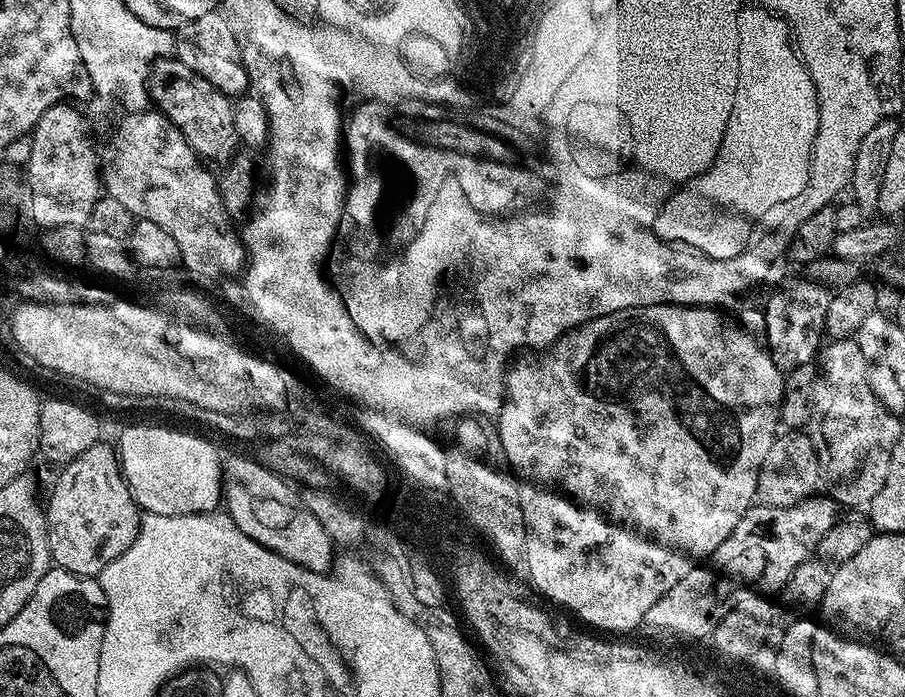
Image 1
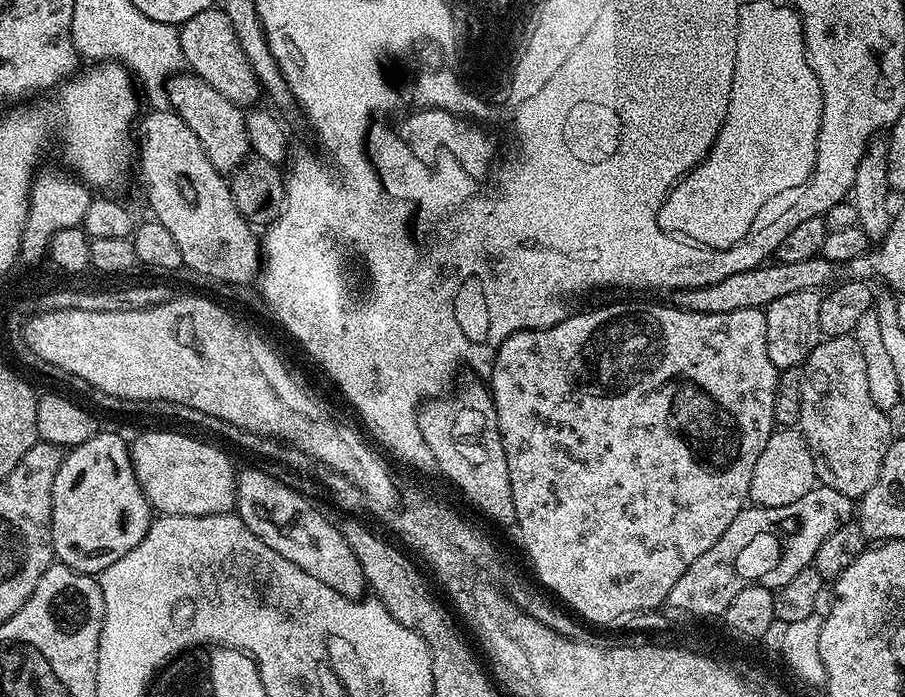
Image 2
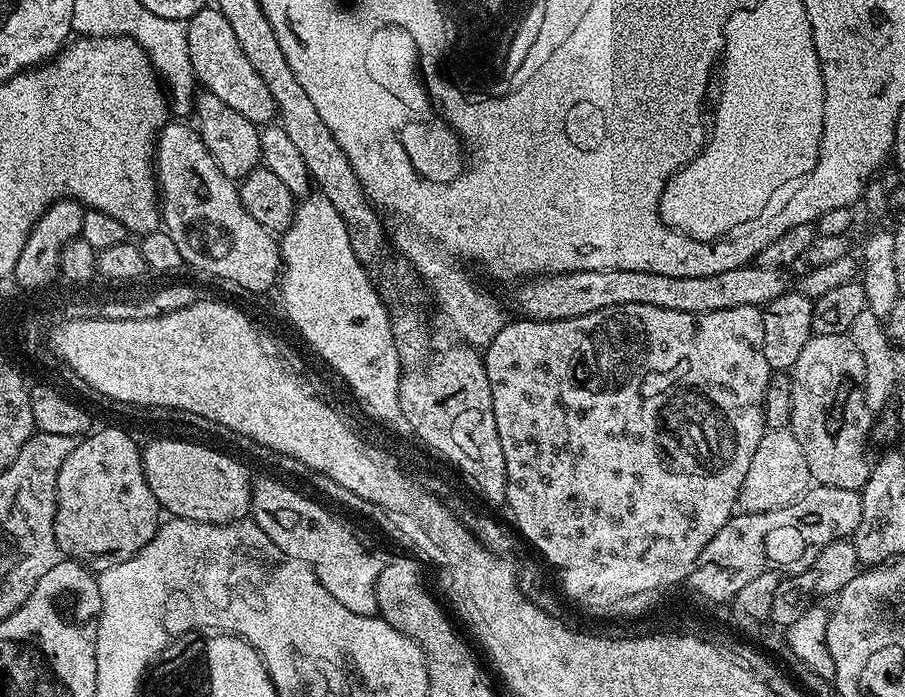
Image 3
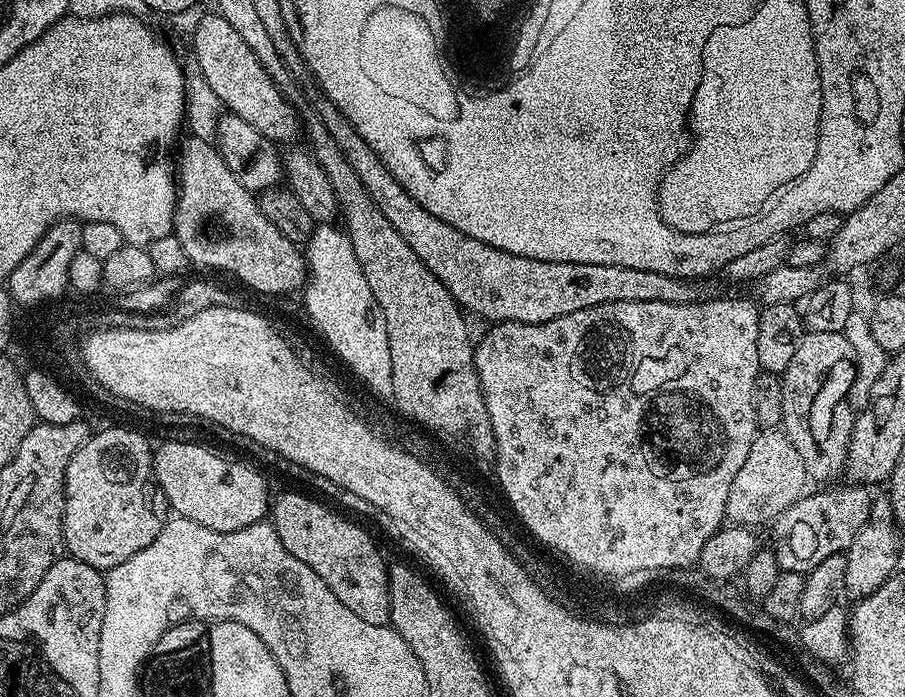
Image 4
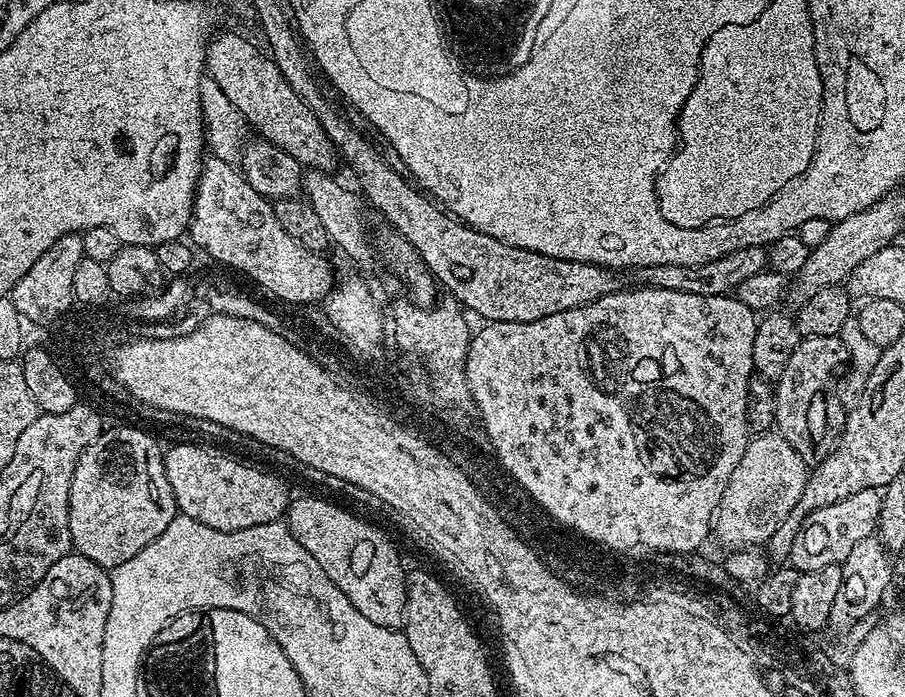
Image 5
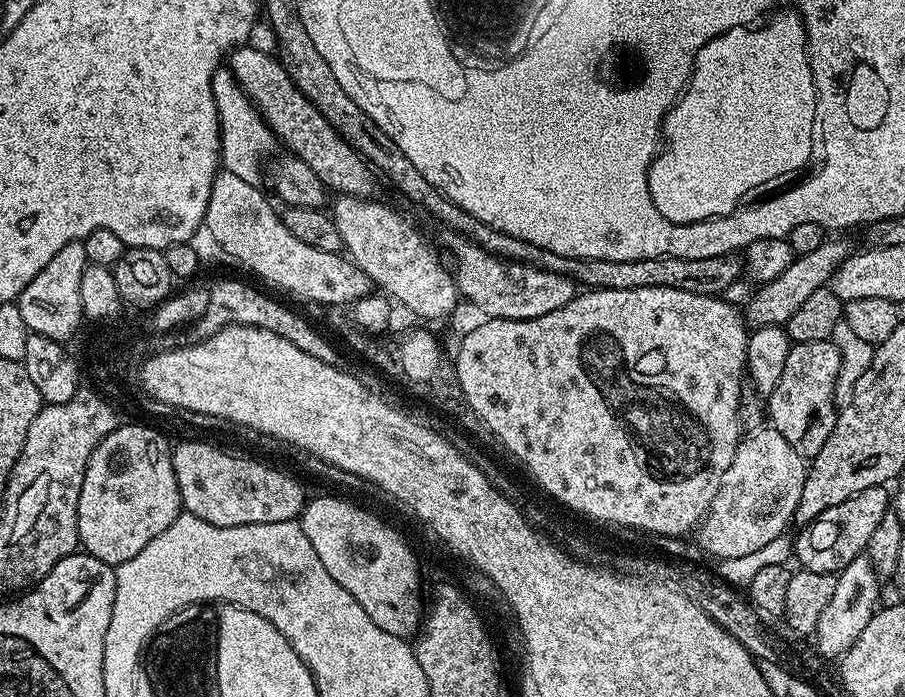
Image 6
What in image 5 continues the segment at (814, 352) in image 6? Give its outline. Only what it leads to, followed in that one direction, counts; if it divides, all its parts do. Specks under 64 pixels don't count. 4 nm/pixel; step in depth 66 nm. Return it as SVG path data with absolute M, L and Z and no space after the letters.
M805 336L794 354L790 354L790 362L786 370L782 370L782 378L775 381L775 427L779 435L794 446L805 465L821 464L840 440L846 408L840 405L842 396L838 389L847 370L848 347L840 341L839 336Z

